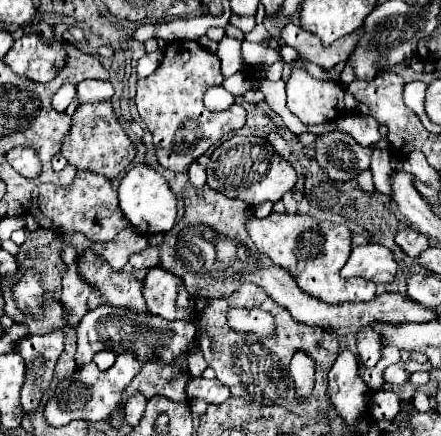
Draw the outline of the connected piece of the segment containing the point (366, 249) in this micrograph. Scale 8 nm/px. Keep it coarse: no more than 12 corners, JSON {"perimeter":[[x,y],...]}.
{"perimeter":[[377,243],[353,247],[341,277],[391,283],[397,263]]}

